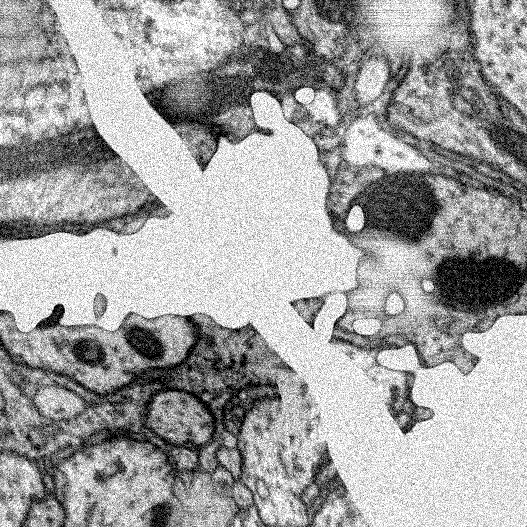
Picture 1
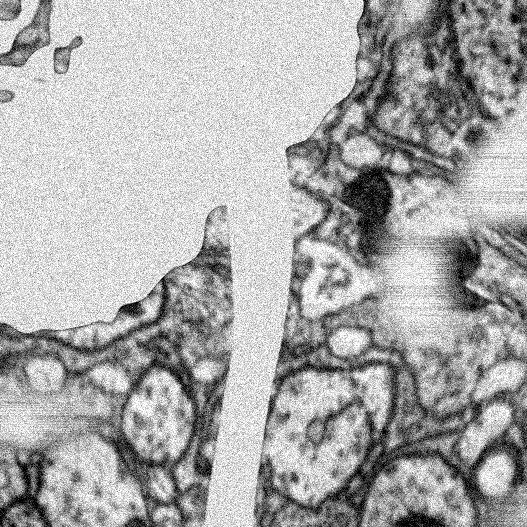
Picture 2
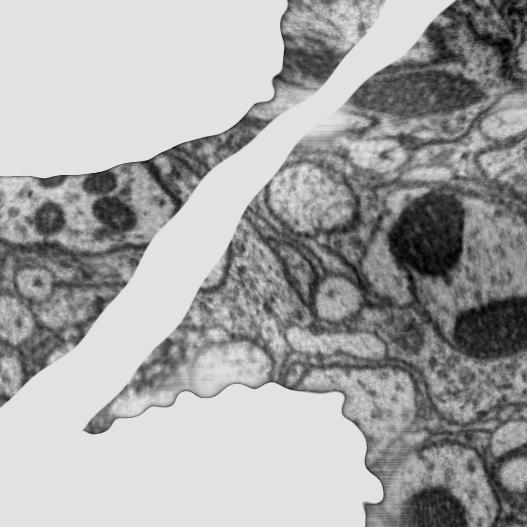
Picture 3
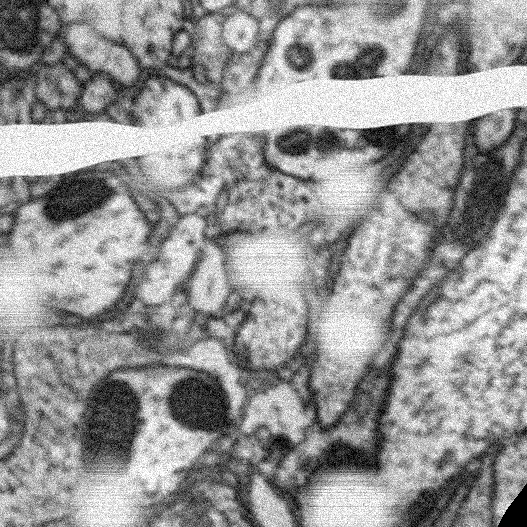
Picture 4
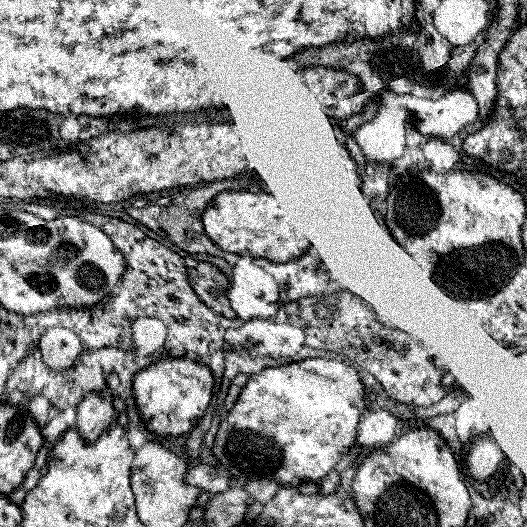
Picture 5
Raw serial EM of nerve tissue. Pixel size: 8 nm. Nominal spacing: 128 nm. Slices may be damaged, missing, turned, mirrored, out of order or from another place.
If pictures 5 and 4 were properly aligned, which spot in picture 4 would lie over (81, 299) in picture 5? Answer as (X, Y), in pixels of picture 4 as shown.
(272, 80)

